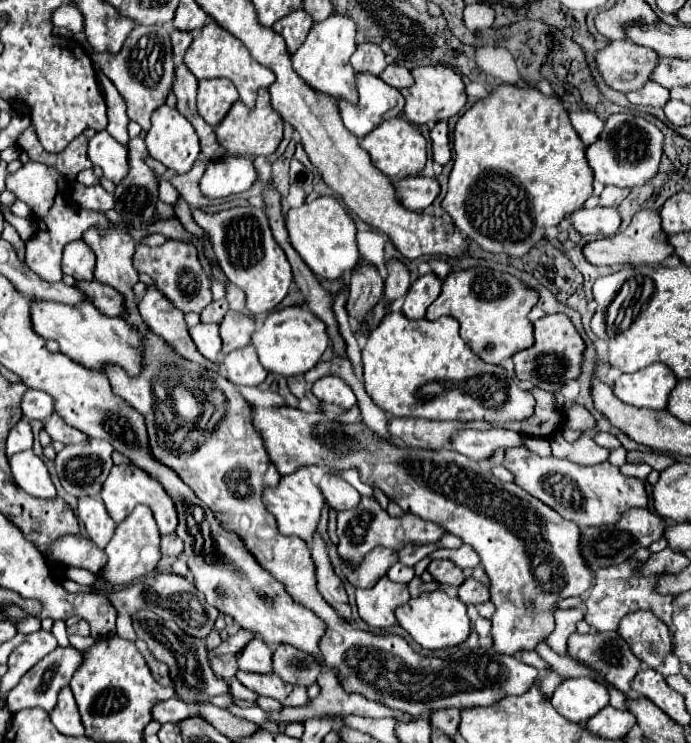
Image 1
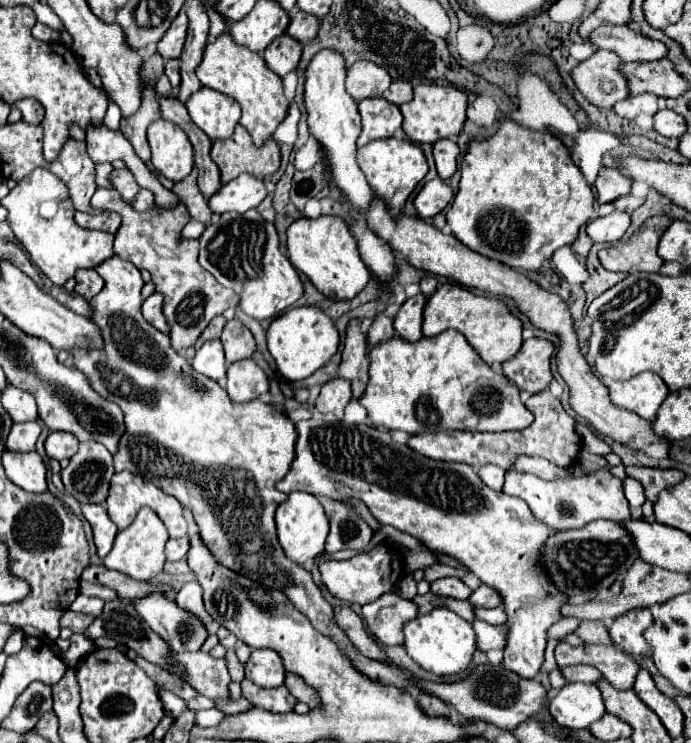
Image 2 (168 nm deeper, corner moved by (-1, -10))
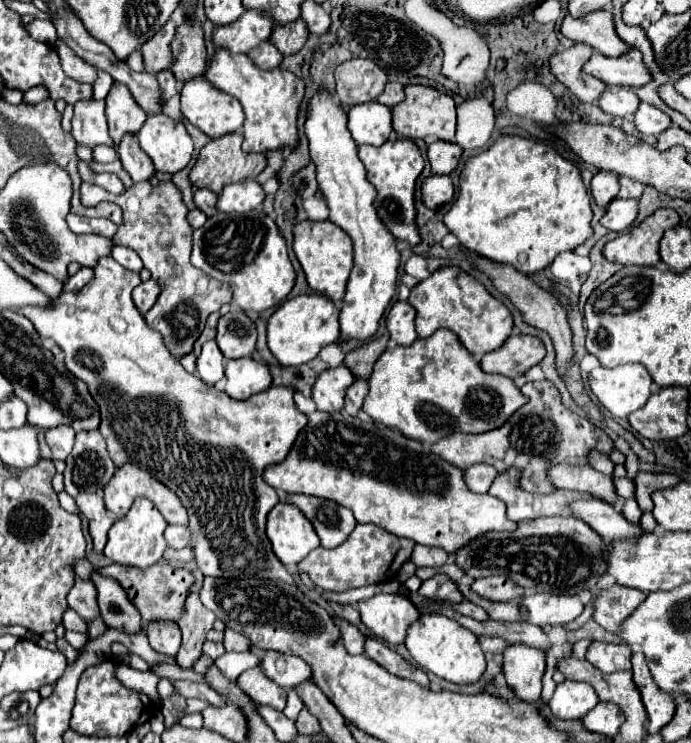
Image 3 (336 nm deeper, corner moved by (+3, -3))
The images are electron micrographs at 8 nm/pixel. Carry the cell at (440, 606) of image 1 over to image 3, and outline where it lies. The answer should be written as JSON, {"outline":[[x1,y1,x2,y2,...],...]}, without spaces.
{"outline":[[421,615,413,623,413,627,409,627,405,647,409,649,411,657,421,665,423,671,457,685,477,683,485,673,487,661,485,653,481,651,479,639,469,629,461,627,457,621,447,619,443,615]]}

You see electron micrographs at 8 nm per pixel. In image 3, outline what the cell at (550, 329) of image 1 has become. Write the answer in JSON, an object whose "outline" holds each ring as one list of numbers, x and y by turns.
{"outline":[[515,335,509,337,501,349,481,357,479,365,485,373,501,373,505,377,519,377,529,367,537,365,545,357,545,345,539,337,533,335]]}

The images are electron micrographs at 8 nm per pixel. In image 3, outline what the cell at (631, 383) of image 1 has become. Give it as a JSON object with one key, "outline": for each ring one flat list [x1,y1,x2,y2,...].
{"outline":[[619,365,613,369,607,367,595,367,589,373,589,387,599,399,599,403,613,415,613,417,627,417,639,407,643,407,651,395,651,385,653,379,647,373,643,365]]}

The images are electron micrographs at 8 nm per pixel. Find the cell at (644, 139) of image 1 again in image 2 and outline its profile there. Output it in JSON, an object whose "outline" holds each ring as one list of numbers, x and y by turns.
{"outline":[[601,168,597,174,597,180,595,180,599,204,613,202,613,200,629,194,631,184,633,184,633,180,625,174,621,174,619,168]]}

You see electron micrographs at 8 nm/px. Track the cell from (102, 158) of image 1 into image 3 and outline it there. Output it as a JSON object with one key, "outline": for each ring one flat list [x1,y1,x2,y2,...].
{"outline":[[87,99,75,103,75,115,71,119,71,135,77,143,95,147,95,145,109,145,113,141,107,133,107,119,105,119,105,101]]}

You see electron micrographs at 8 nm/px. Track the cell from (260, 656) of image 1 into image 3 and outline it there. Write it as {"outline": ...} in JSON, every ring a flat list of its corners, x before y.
{"outline":[[265,651,261,669,279,687,293,689,305,681,311,681,311,667,295,655,285,655,277,651]]}

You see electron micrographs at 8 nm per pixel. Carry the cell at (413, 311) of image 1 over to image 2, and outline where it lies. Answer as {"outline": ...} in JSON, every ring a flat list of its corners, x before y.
{"outline":[[417,294,401,306,401,310,395,316,395,324,393,324,401,338,415,342,423,336,421,334,421,322,423,322,425,304,427,304,427,298,423,294]]}

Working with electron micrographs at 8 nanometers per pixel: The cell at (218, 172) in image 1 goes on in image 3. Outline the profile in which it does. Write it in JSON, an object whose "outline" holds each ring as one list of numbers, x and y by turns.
{"outline":[[249,179,249,181,227,185,217,201,217,209,225,213,231,213,231,211,245,213,245,211,257,209,263,203,263,199,265,199,263,187,257,181]]}

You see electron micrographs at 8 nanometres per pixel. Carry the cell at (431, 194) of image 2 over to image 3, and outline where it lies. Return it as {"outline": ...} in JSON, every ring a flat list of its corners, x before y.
{"outline":[[431,175,423,181,423,201,429,209,439,209,449,203,455,195,455,187,451,177,447,175]]}

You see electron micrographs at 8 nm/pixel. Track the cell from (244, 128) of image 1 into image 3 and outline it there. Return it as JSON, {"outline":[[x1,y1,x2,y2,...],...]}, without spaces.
{"outline":[[239,131,209,141,199,151,199,157,191,169,191,185,197,189,211,189,215,195,221,195,223,187,229,183,255,179,265,169,265,153,243,153,241,143,243,143,243,135]]}

